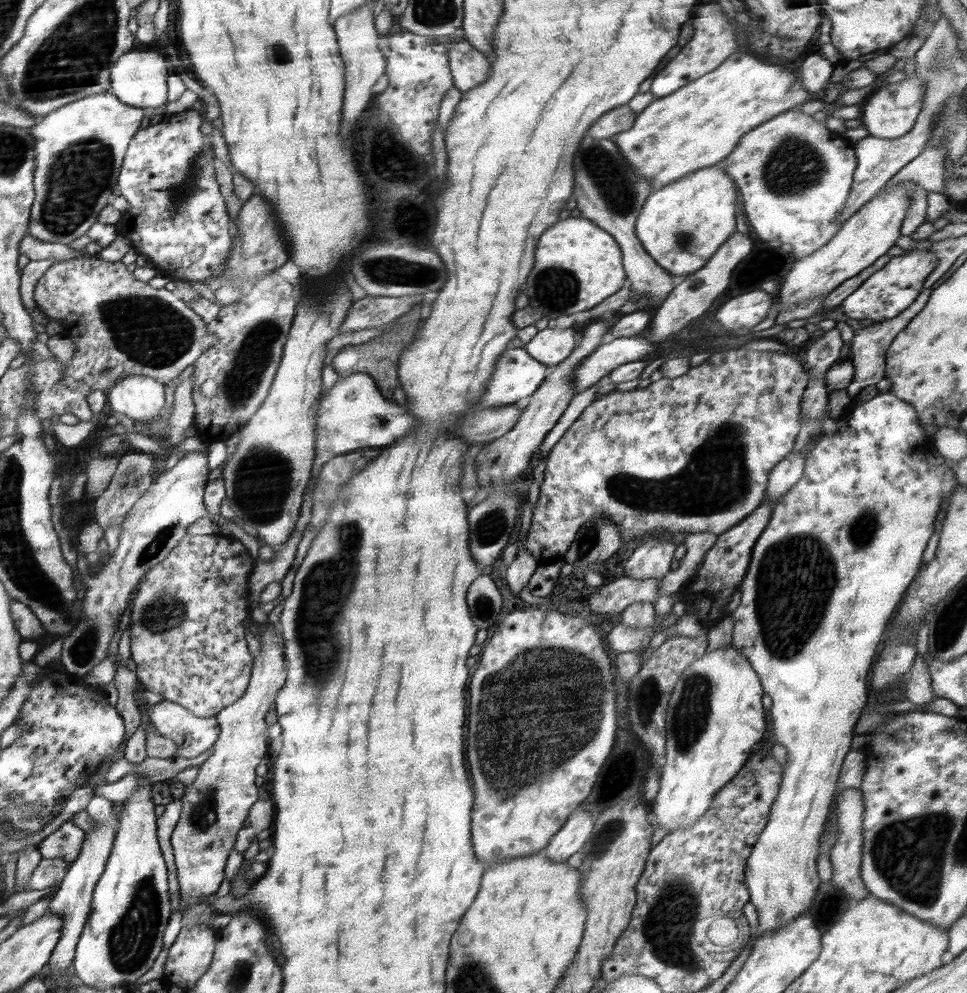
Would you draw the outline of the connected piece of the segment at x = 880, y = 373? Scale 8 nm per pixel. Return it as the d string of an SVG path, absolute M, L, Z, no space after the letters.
M931 287L923 289L923 291L917 296L917 299L906 310L904 310L904 312L901 312L898 316L895 316L890 320L881 323L863 324L850 322L855 329L859 329L859 333L854 335L851 340L850 349L852 352L850 362L855 369L854 380L852 380L852 383L845 389L851 398L856 399L860 391L870 385L876 385L885 378L886 353L888 353L891 342L896 338L896 335L899 332L902 332L902 330L906 328L906 325L915 317L915 315L924 308L932 291L933 289Z

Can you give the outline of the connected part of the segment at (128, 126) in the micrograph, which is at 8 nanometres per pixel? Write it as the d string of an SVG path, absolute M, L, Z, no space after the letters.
M105 91L104 94L87 96L65 104L38 121L32 128L32 135L36 138L36 206L31 208L29 235L44 242L68 245L90 232L91 226L99 220L101 211L108 206L116 180L119 180L118 172L123 168L126 148L130 148L130 142L140 130L143 110L138 106L124 104L112 91Z

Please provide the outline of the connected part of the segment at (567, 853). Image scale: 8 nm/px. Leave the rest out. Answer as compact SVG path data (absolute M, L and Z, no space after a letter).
M576 810L559 833L551 839L544 853L554 863L568 861L572 855L582 851L594 832L595 822L584 810Z

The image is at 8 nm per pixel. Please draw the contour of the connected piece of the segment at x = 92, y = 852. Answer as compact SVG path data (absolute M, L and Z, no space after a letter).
M94 795L86 807L86 812L95 820L95 828L91 828L88 833L84 833L80 855L69 866L68 871L64 874L60 886L54 894L54 899L50 902L48 912L63 918L62 936L52 953L51 961L48 962L49 971L47 975L52 974L54 977L64 977L68 975L73 958L75 957L75 948L80 940L84 930L88 915L90 915L90 906L94 889L106 867L106 861L110 857L114 839L119 829L119 820L116 819L112 811L112 799L104 798L100 795Z

